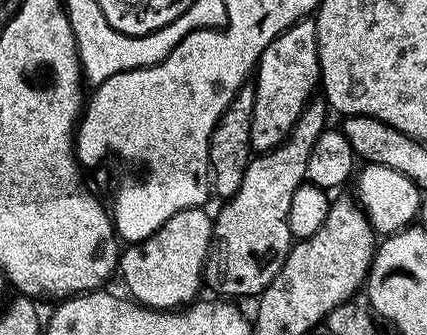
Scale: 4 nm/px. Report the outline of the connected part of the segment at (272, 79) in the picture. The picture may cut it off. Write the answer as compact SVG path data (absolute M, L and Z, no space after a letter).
M303 18L280 33L257 62L256 79L253 81L256 106L252 110L250 139L251 149L255 153L271 152L281 145L292 130L296 118L300 118L304 106L315 95L319 84L316 26L313 19Z

